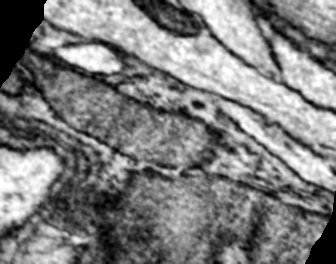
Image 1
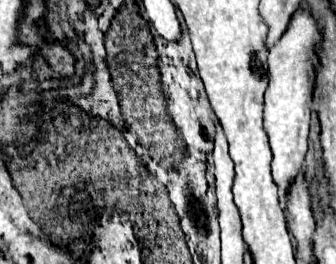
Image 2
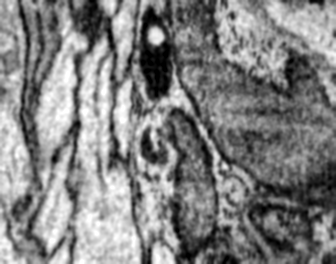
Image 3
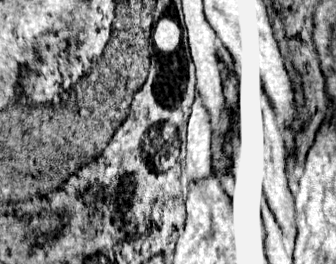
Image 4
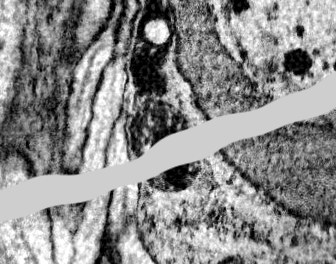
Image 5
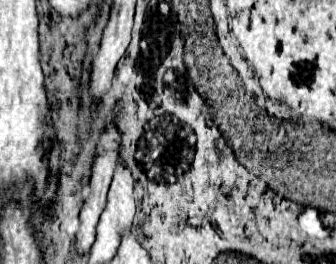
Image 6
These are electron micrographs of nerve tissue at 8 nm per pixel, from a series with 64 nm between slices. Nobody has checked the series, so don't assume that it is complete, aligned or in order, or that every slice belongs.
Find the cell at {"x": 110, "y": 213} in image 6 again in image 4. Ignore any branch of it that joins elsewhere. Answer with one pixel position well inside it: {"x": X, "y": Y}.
{"x": 197, "y": 159}

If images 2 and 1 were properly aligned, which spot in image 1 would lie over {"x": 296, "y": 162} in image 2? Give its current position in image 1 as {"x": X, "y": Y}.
{"x": 275, "y": 57}

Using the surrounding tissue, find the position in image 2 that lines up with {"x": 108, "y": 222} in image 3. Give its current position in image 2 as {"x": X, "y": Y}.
{"x": 213, "y": 33}

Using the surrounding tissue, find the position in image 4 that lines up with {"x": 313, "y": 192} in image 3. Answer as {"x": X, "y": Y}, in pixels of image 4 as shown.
{"x": 10, "y": 192}

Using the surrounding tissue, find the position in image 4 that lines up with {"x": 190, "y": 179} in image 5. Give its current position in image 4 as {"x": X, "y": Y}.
{"x": 138, "y": 165}

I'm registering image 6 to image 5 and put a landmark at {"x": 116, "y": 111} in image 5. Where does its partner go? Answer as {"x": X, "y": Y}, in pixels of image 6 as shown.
{"x": 122, "y": 127}

